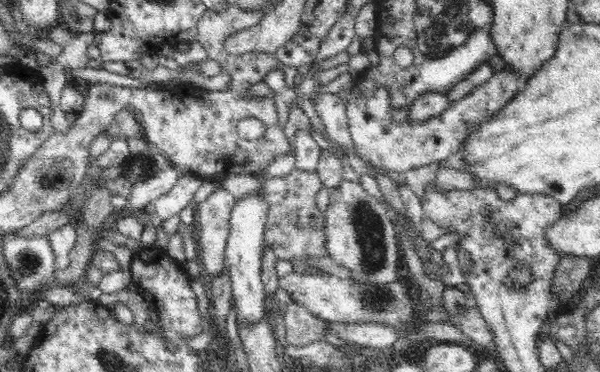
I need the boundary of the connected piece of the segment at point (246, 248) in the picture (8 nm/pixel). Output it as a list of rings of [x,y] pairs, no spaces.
[[[261,192],[255,195],[247,195],[243,199],[237,199],[231,209],[231,229],[226,241],[226,262],[229,265],[229,275],[232,283],[232,294],[236,319],[244,325],[260,323],[265,315],[266,291],[261,279],[262,255],[264,250],[264,229],[269,204],[264,201]]]

